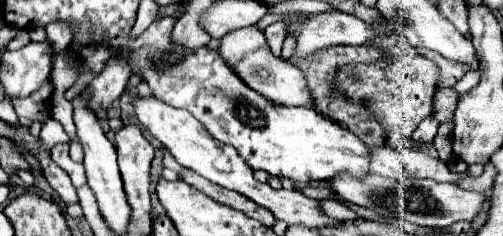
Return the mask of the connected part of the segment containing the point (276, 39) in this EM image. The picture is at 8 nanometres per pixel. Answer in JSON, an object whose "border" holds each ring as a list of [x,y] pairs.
{"border":[[[286,21],[272,23],[270,27],[266,27],[264,35],[266,35],[266,41],[268,41],[268,45],[270,45],[272,53],[274,53],[276,57],[280,57],[282,43],[284,43],[284,39],[286,39],[286,35],[288,35],[288,23],[286,23]]]}

